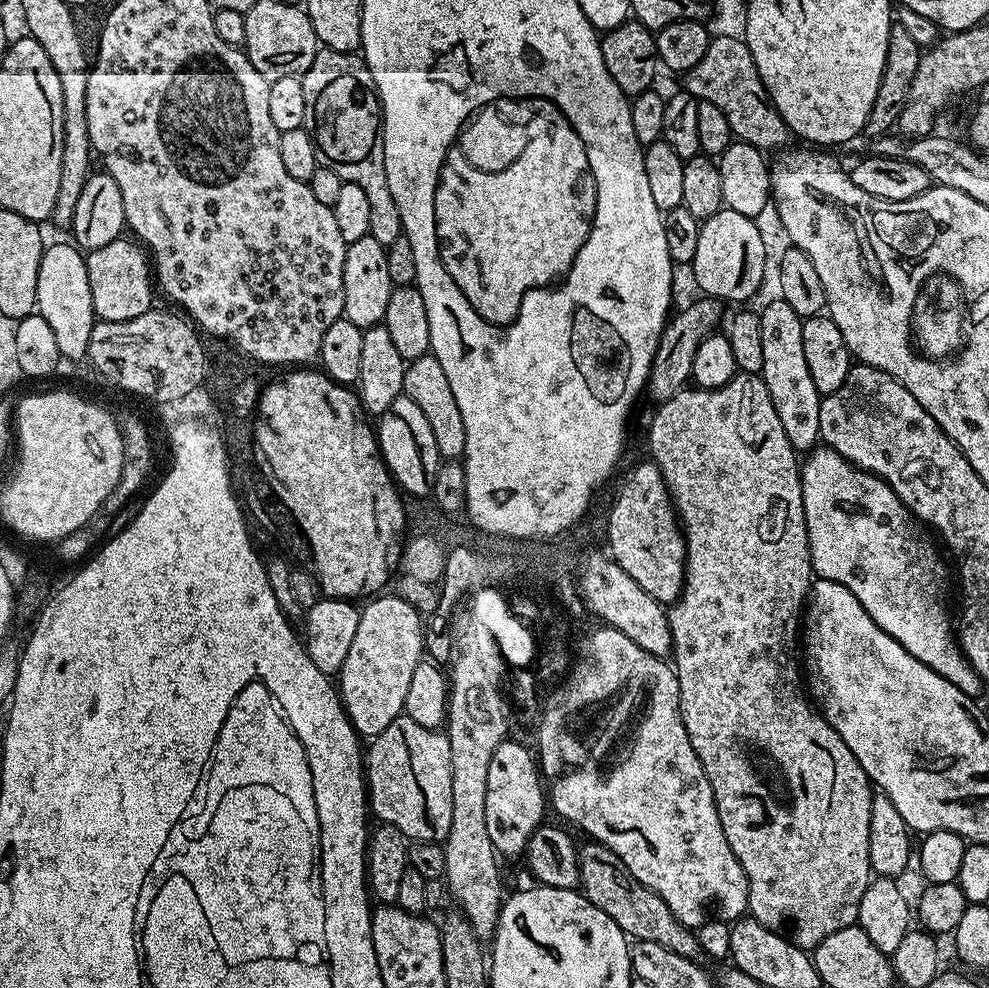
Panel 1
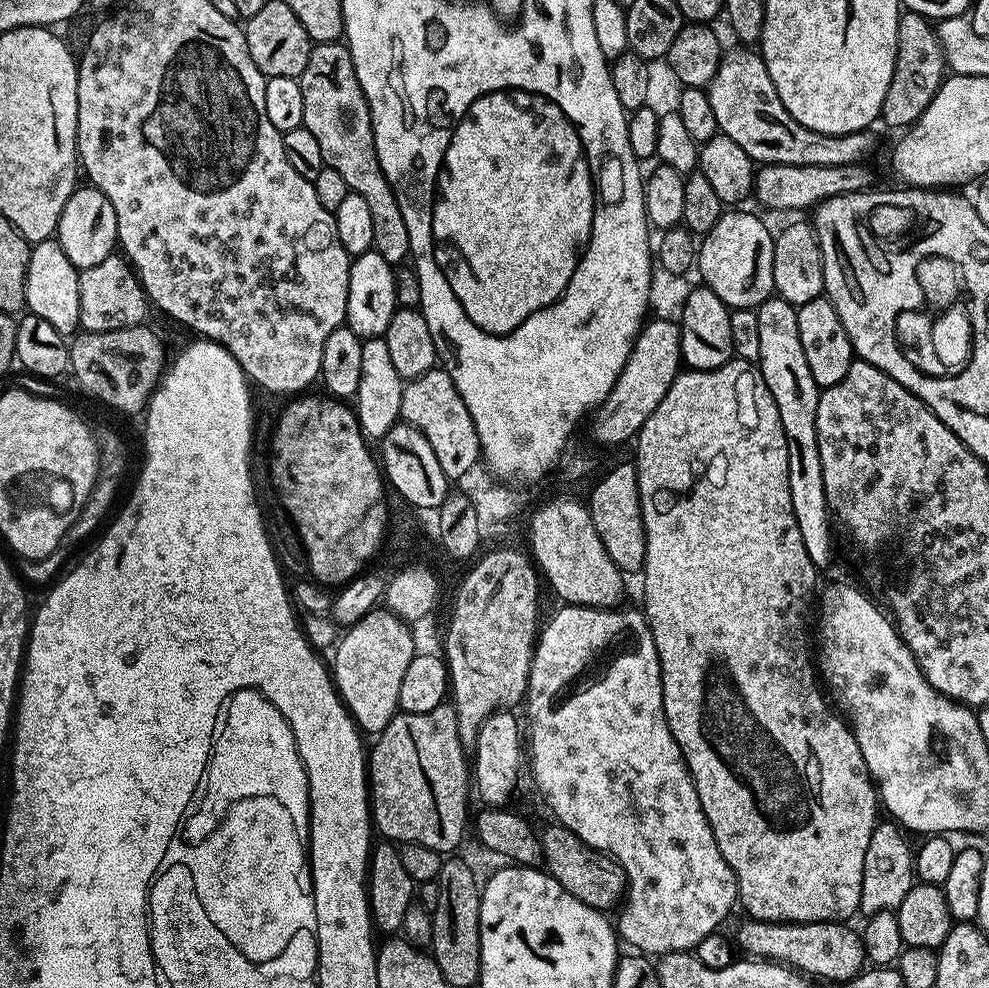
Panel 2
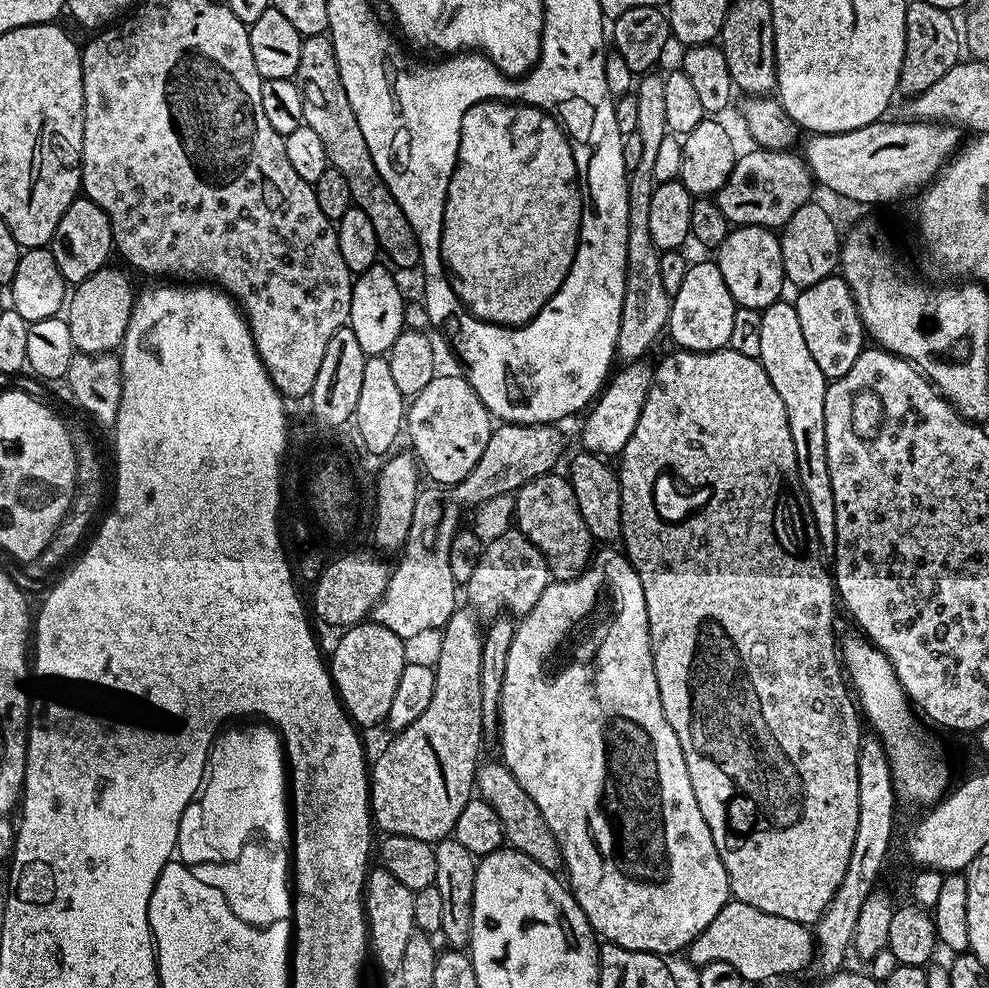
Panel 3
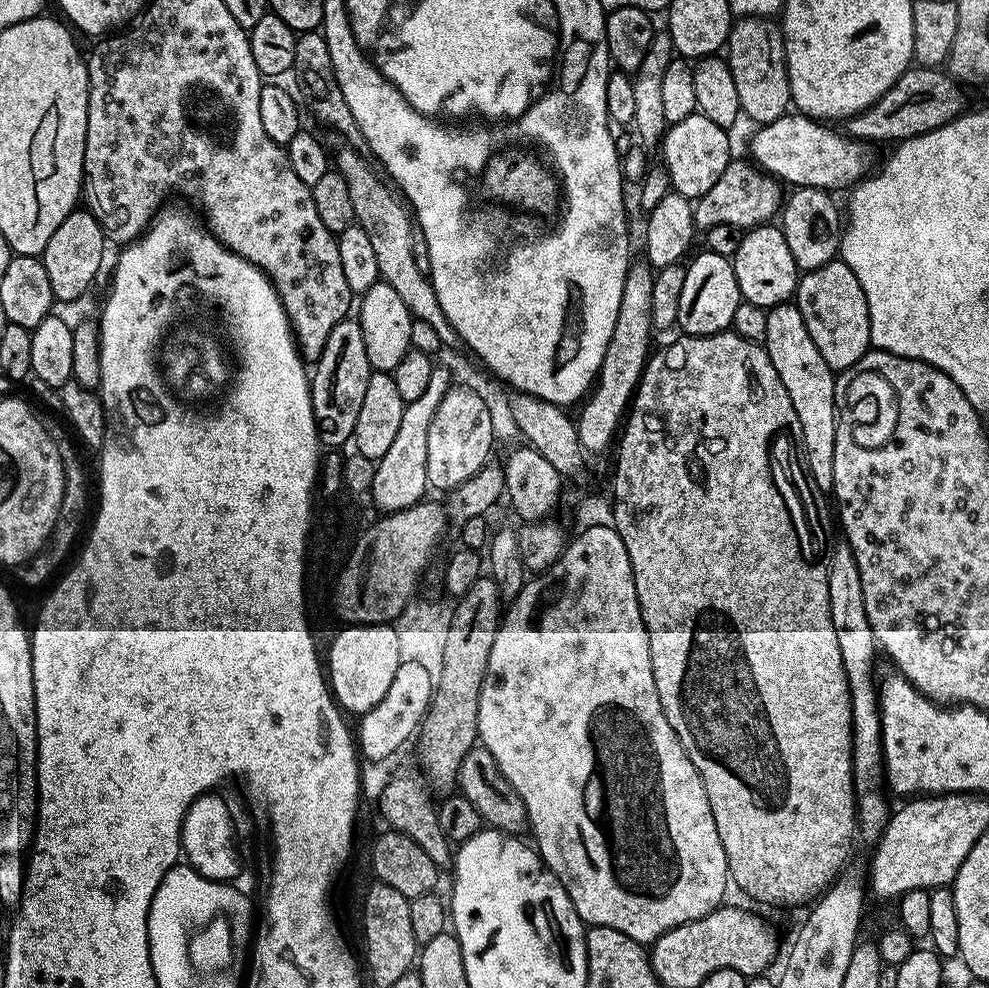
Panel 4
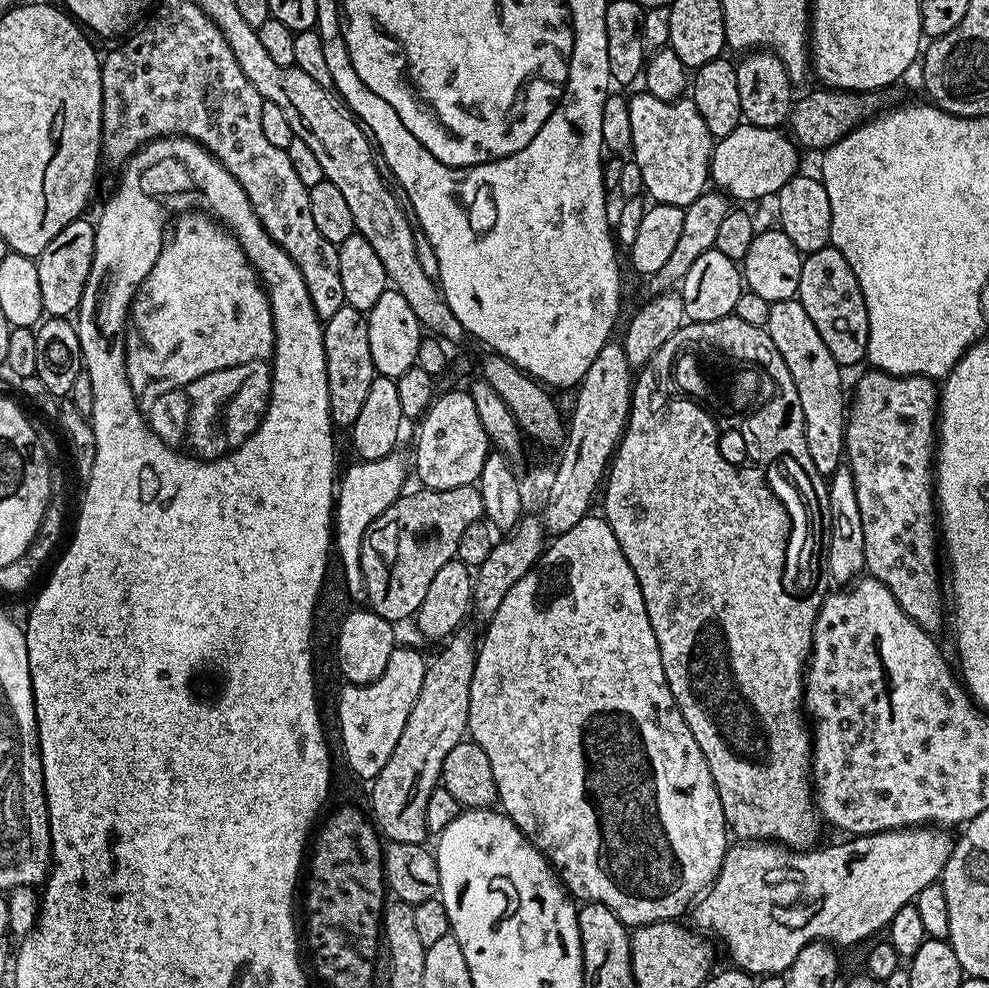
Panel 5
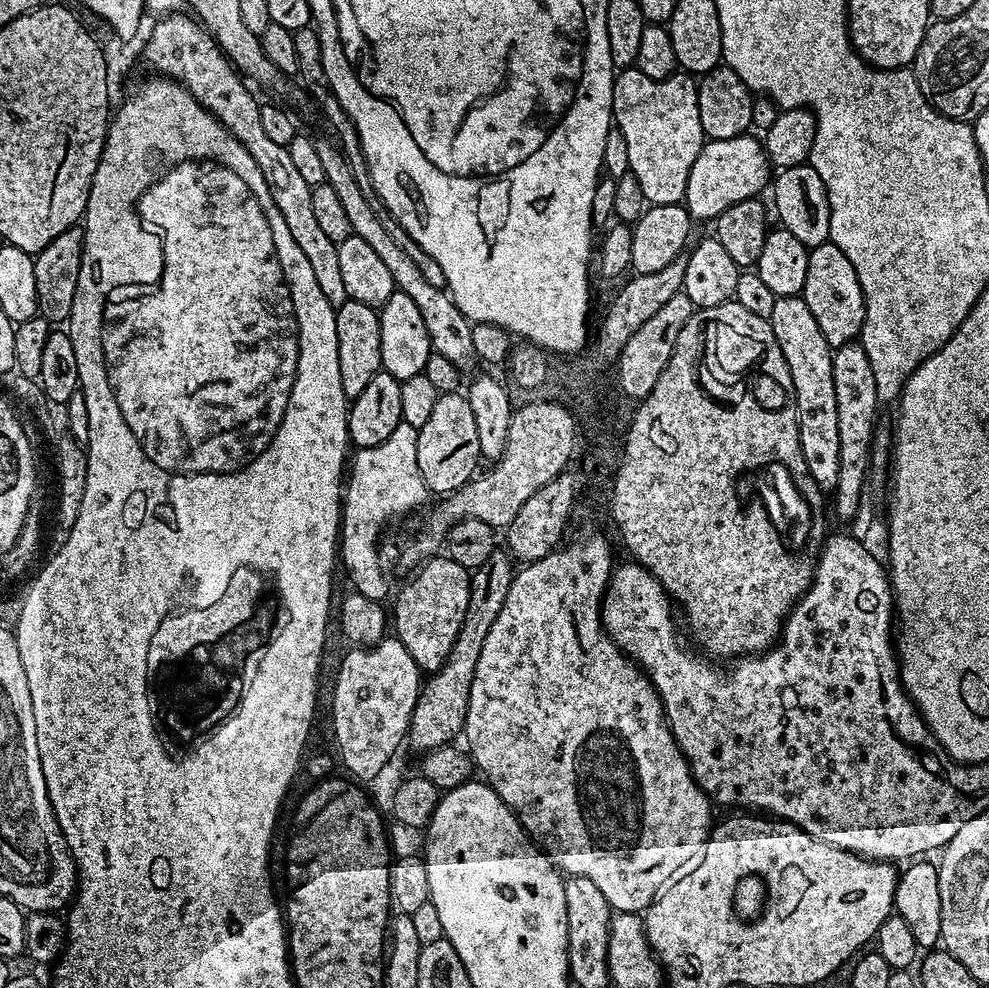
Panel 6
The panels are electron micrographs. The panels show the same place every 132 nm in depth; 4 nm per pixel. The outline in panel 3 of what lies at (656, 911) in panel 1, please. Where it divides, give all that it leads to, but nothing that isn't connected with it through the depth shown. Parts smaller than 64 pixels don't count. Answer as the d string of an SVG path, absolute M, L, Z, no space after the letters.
M496 759L489 764L481 763L476 770L474 788L479 799L485 800L494 810L494 814L498 814L502 822L504 840L511 847L534 858L534 862L538 862L538 866L542 866L547 872L559 873L564 868L564 855L560 853L560 847L550 826L546 826L546 818L542 818L542 810L534 806L534 798L530 798L530 794L526 794L526 790L518 786L518 778L514 778L512 771L503 762Z

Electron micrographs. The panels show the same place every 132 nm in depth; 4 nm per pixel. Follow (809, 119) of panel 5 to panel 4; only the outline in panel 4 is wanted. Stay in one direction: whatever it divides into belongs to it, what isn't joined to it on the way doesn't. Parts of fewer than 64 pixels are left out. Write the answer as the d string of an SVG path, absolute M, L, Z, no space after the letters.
M912 66L902 74L902 78L898 78L898 82L894 82L894 86L890 86L890 90L886 90L886 94L882 94L882 98L878 98L876 104L843 121L842 128L853 140L909 140L918 134L926 134L938 126L949 124L961 115L966 105L960 92L963 92L961 85L943 71Z

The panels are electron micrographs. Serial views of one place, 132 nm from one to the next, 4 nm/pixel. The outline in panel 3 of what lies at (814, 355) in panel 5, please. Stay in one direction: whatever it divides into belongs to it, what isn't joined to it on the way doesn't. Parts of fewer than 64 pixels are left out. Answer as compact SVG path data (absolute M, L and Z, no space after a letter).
M787 299L775 300L769 308L761 311L762 350L760 365L766 370L782 406L786 408L790 438L794 438L796 474L798 484L808 495L808 508L812 511L812 524L820 544L828 550L836 546L836 523L834 522L834 494L830 490L830 474L826 462L826 434L824 433L824 395L828 389L822 370L818 370L806 341L802 339L802 325L798 322L795 303Z

